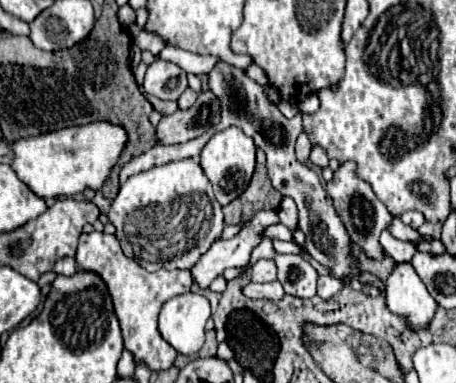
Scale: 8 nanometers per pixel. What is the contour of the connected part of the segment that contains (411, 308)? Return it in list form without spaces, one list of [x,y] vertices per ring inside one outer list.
[[[410,263],[392,269],[386,281],[386,305],[392,313],[402,317],[410,331],[426,329],[438,309],[438,303]]]

